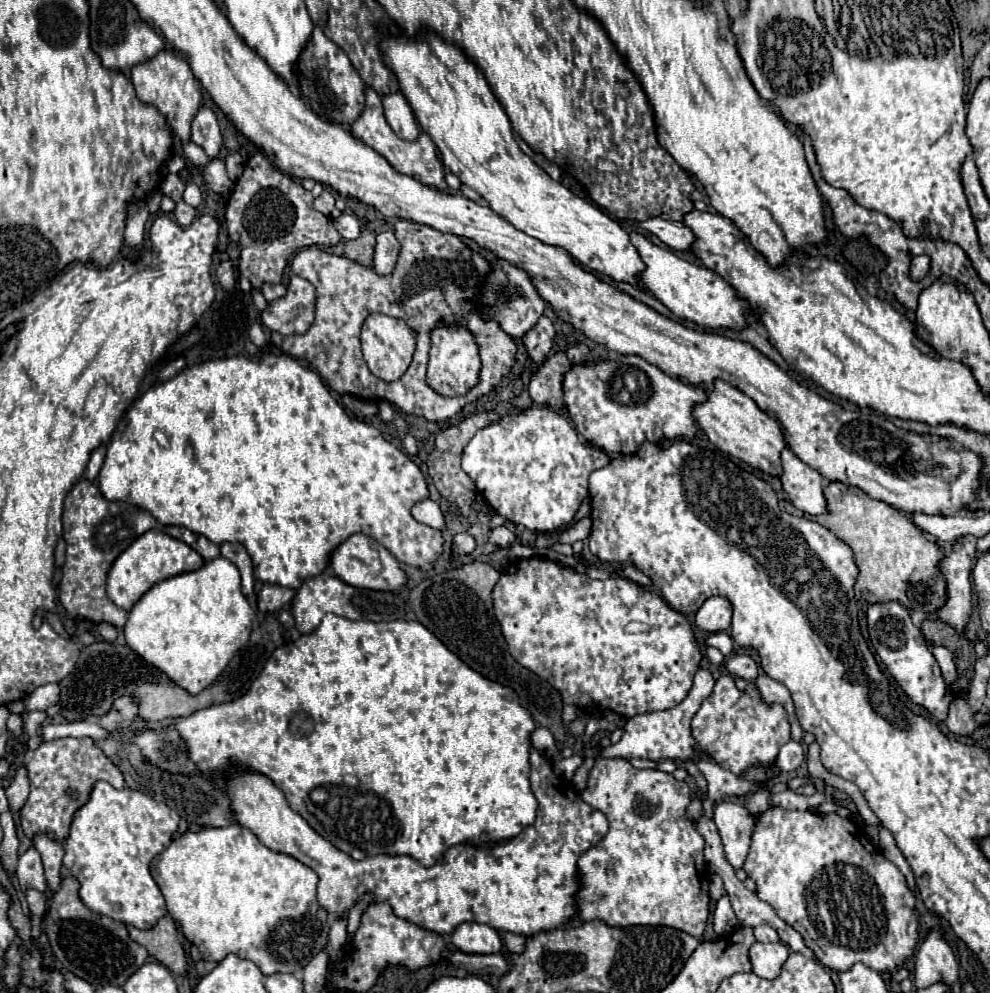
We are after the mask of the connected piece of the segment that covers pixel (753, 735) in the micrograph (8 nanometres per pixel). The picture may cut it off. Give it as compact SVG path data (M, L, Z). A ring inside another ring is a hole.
M722 675L716 681L712 695L694 715L692 735L698 745L714 759L714 763L732 771L734 775L740 775L750 765L774 763L778 749L790 741L790 725L786 711L780 705L764 705L752 685L748 685L746 693L742 693L736 689L730 675Z

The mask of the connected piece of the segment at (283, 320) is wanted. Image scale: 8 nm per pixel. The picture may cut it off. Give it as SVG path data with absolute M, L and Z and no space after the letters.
M292 277L286 297L268 303L262 323L282 335L300 335L314 323L314 285L302 277Z

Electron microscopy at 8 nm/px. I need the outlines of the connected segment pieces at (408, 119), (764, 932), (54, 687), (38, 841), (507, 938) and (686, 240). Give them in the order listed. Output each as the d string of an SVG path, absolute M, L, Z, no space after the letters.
M402 93L386 95L386 97L382 97L382 103L384 103L386 121L392 127L392 131L400 139L406 139L406 141L418 139L420 127L418 127L416 119L414 119L414 113L412 113L408 101L404 99L404 95Z
M768 925L754 927L754 937L756 937L756 941L762 941L762 943L778 941L778 933L776 933L772 927L768 927Z
M48 683L48 685L34 689L25 699L25 712L48 709L50 705L54 705L58 701L58 693L60 693L58 683Z
M36 835L33 843L40 853L41 859L44 859L44 875L48 879L48 889L56 891L60 887L60 867L62 867L64 849L60 843L56 843L52 839L48 839L48 845L46 845L45 835Z
M506 933L504 935L504 943L506 943L506 947L508 947L510 953L522 953L526 949L526 939L528 937L514 935L514 933Z
M652 217L652 219L636 223L636 225L650 231L652 235L656 235L662 243L666 243L674 251L688 251L692 247L692 243L696 241L696 235L692 233L692 229L678 221L664 221L660 217Z

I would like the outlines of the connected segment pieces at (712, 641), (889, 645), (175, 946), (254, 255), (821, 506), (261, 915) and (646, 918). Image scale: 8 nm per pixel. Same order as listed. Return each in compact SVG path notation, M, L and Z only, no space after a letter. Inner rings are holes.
M726 631L714 633L714 635L708 639L708 645L720 649L720 653L722 653L724 657L728 657L728 655L732 653L732 637L730 637Z
M898 601L888 603L874 603L868 607L868 633L870 641L880 655L882 663L890 671L890 675L898 681L898 685L904 689L904 693L920 707L924 707L936 721L944 721L948 715L948 703L952 701L950 695L946 695L944 679L938 671L938 661L928 649L928 643L924 641L918 627L914 627L910 613L906 607L902 607Z
M170 915L162 917L156 927L148 931L130 929L130 939L134 939L138 945L146 947L148 955L166 965L172 973L182 975L186 971L186 955L178 941L178 929Z
M254 153L236 181L232 199L226 209L226 225L230 239L240 247L238 271L254 289L262 283L280 283L288 257L302 247L332 247L340 243L340 235L330 217L314 209L314 197L294 177L280 171L264 153Z
M790 449L782 451L782 487L790 503L806 515L824 515L828 511L824 481L818 471L802 463Z
M228 825L228 827L222 827L222 829L216 829L216 827L208 827L208 829L202 829L198 833L192 833L192 831L186 831L184 835L176 837L170 847L160 853L152 863L150 863L150 871L152 871L152 877L154 881L158 883L164 899L166 899L166 907L168 907L168 913L180 923L182 927L182 935L194 943L202 955L202 959L206 961L216 961L220 963L226 955L230 953L236 953L244 959L250 959L252 963L256 963L260 967L260 971L264 975L272 975L272 973L298 973L302 971L308 961L318 955L324 945L326 945L326 935L328 935L328 915L326 911L318 905L318 899L316 899L316 889L318 889L318 875L306 867L304 863L296 861L294 857L288 857L288 855L282 855L282 853L274 853L270 851L266 845L260 843L260 839L246 827L242 825Z
M596 757L596 765L588 775L588 787L582 799L594 809L606 813L610 831L592 849L578 859L580 887L574 895L576 913L574 919L594 921L600 919L608 927L632 927L632 925L664 925L674 927L702 939L706 929L708 911L708 871L704 861L704 839L694 827L694 819L686 817L694 791L686 781L676 781L670 773L656 769L634 769L626 759Z

